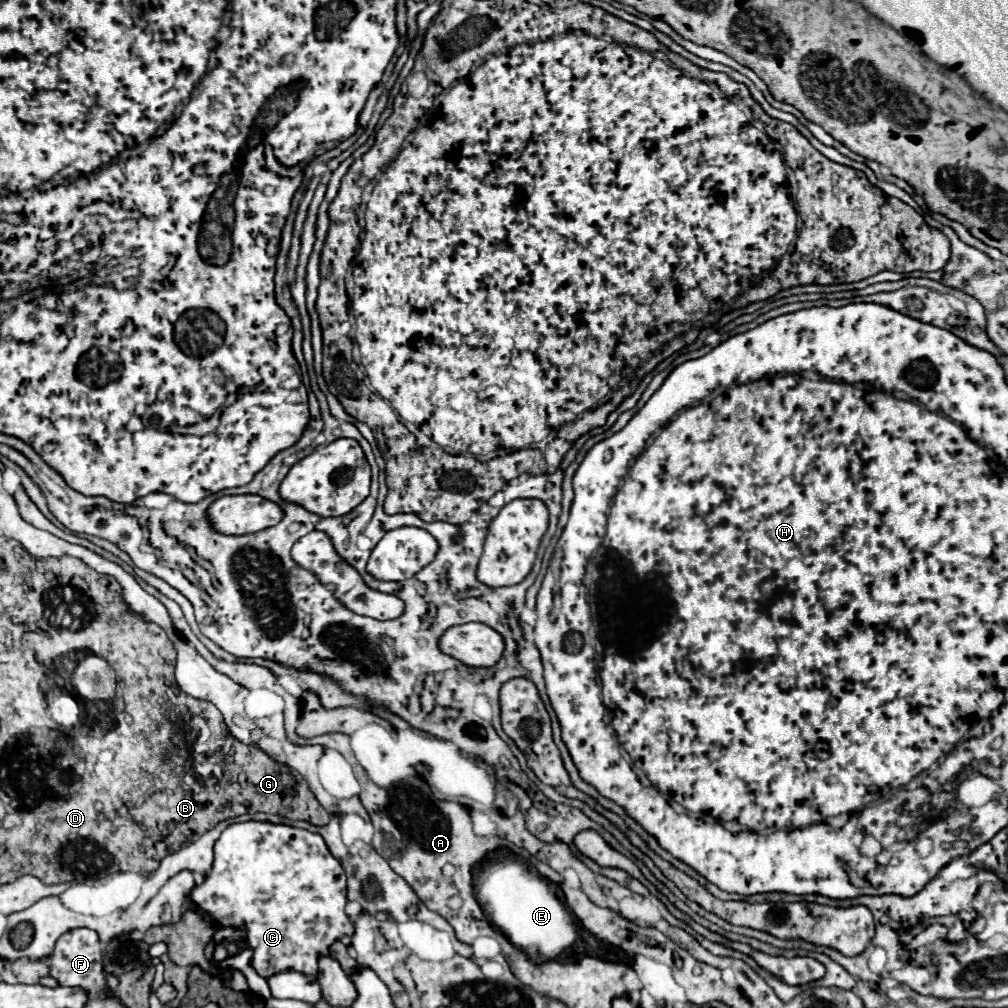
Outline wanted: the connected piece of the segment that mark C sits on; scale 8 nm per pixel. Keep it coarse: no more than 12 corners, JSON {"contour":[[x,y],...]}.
{"contour":[[228,826],[190,894],[252,968],[318,976],[354,934],[322,836]]}

